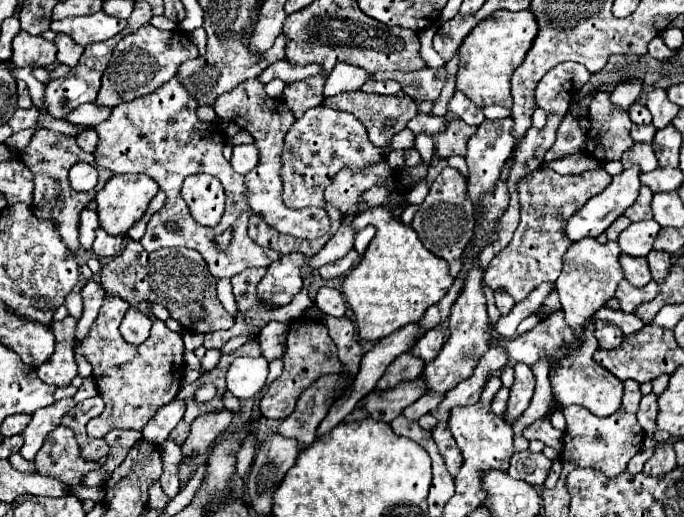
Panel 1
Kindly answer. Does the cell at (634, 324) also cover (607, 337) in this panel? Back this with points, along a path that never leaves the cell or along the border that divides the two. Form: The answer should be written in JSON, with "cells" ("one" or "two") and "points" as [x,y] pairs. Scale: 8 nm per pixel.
{"cells":"two","points":[[596,319],[609,321],[609,323],[612,323],[614,326],[620,328],[620,330],[622,330],[622,332],[624,333],[625,337]]}

